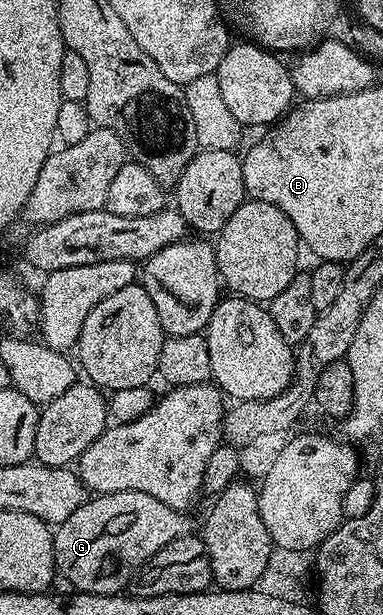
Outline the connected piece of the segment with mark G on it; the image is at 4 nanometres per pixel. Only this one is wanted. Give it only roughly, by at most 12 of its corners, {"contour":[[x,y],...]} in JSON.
{"contour":[[141,492],[85,499],[55,525],[59,575],[114,596],[191,515]]}

